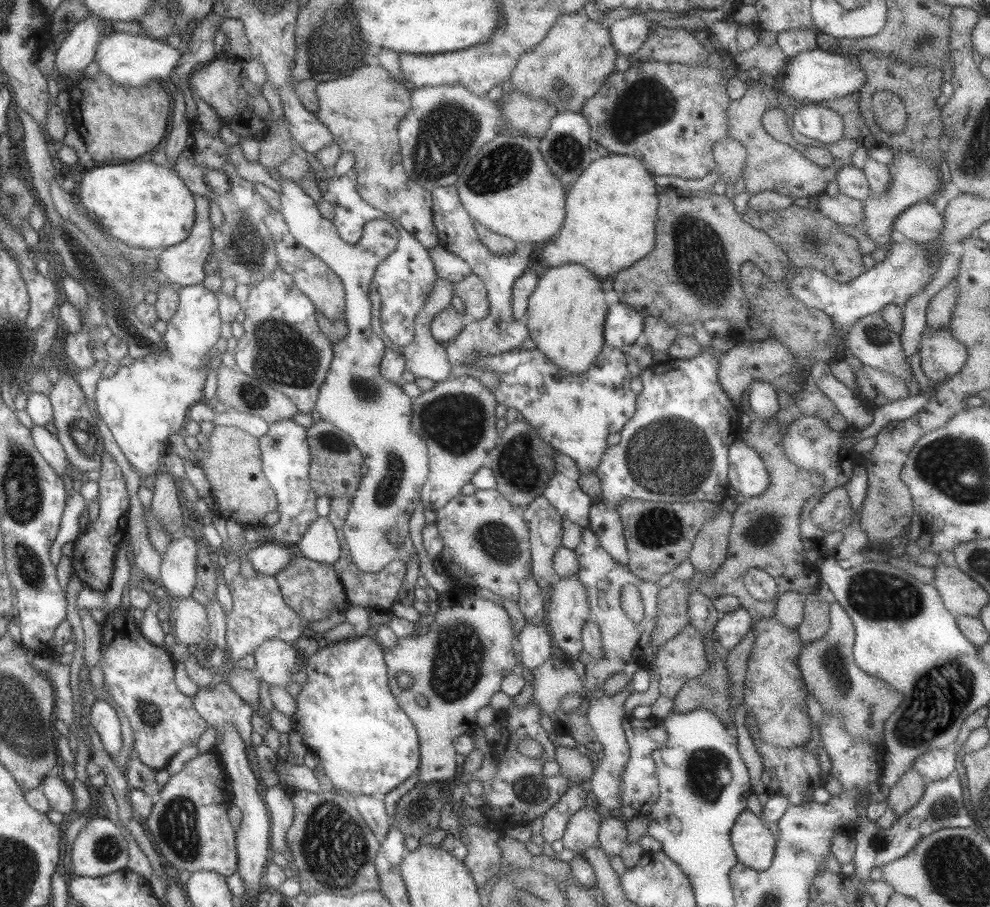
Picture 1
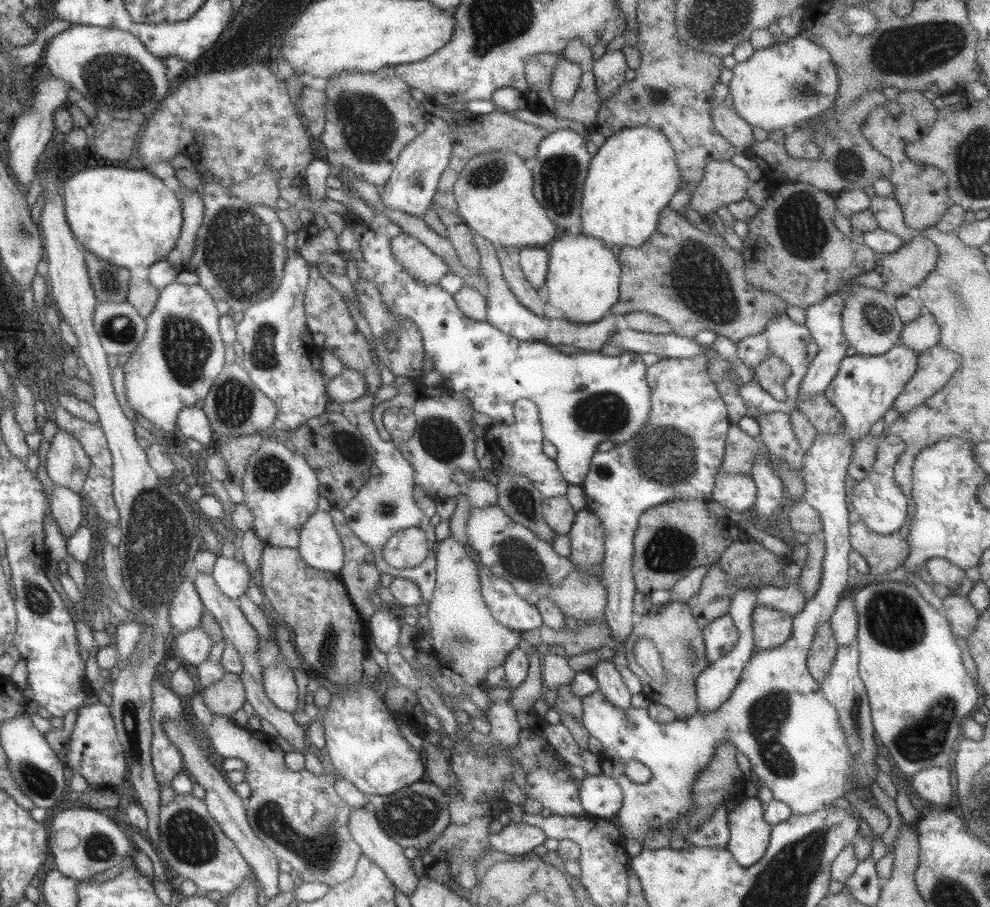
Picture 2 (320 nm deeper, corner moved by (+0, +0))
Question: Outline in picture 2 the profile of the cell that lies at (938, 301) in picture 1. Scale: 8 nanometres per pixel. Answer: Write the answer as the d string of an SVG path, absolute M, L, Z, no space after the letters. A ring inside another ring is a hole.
M923 314L916 320L904 324L897 343L919 356L938 344L939 332L939 327L931 314Z

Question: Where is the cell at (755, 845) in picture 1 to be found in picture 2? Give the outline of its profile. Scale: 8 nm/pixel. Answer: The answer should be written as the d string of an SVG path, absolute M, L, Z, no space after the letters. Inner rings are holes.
M753 797L741 800L727 814L729 842L726 850L743 869L755 864L766 852L771 827L763 819L763 812L760 801Z

